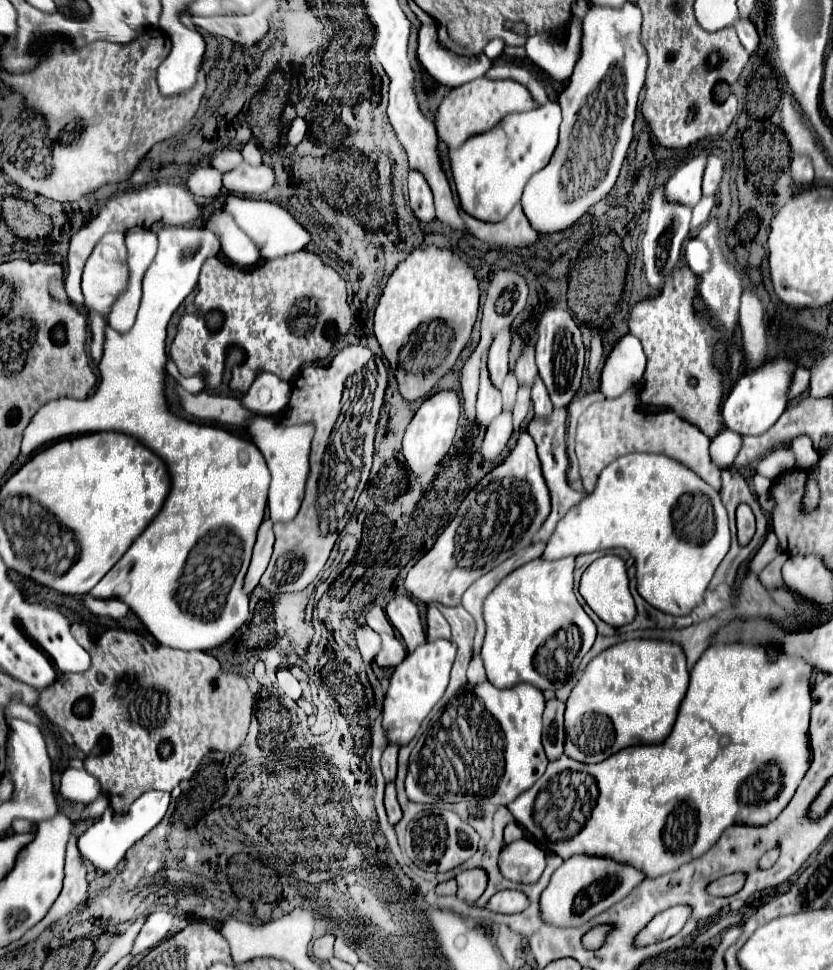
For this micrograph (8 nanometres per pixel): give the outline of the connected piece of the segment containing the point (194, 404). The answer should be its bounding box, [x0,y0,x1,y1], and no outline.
[176,383,252,425]

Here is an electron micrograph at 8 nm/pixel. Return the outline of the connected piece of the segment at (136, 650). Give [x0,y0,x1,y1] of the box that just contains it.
[40,623,254,803]

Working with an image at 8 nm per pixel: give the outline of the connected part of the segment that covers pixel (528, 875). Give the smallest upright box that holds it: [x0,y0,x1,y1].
[500,839,546,883]

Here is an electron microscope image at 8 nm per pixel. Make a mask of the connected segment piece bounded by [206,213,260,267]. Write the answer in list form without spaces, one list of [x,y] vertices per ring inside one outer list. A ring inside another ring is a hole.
[[[218,213],[214,215],[214,219],[210,219],[206,223],[206,227],[210,227],[210,231],[214,231],[220,237],[222,243],[222,253],[236,265],[240,267],[252,267],[258,263],[260,253],[256,243],[234,223],[234,219],[226,213]]]

